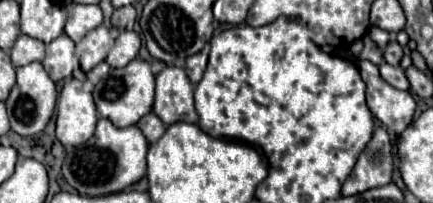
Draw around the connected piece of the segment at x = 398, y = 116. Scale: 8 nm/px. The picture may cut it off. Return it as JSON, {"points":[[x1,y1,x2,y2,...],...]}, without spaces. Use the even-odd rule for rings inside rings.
{"points":[[357,61,357,67,367,85,367,105,371,113,385,125,391,137,397,137,413,119,415,99,409,91,395,89,383,81,379,67,371,61]]}

